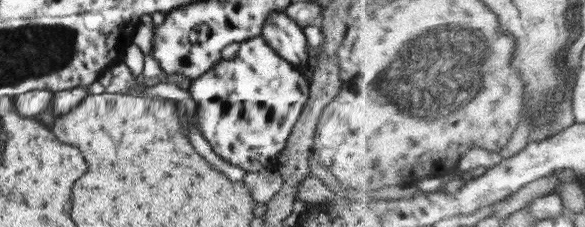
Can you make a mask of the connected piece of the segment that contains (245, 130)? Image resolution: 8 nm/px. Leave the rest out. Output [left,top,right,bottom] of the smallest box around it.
[186,35,309,173]

